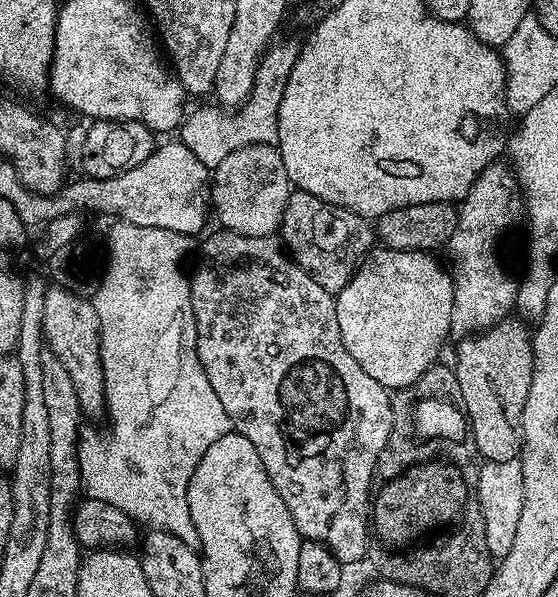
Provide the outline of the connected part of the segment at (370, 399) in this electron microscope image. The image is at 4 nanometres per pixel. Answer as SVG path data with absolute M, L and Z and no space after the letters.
M216 229L213 235L207 235L203 236L203 239L205 238L204 244L200 247L200 264L197 265L196 272L191 272L190 275L192 308L194 309L194 321L196 322L196 352L202 361L202 369L206 373L206 377L210 377L210 385L214 389L214 393L218 393L218 401L222 401L222 405L226 409L228 419L232 422L232 431L237 435L246 437L246 441L250 441L250 445L254 445L254 449L258 449L258 457L262 457L262 465L266 469L274 489L278 489L278 497L282 497L282 501L286 501L286 509L290 509L290 517L294 517L294 525L298 529L298 533L304 539L313 539L322 545L326 545L326 549L330 549L330 553L334 553L334 557L340 564L349 565L348 563L356 563L363 555L365 558L370 551L370 492L374 487L376 460L379 459L381 451L388 444L390 429L392 428L392 401L389 388L382 386L378 381L374 381L374 377L370 377L370 373L366 373L362 369L362 365L358 365L358 361L354 361L354 357L350 357L350 353L346 353L346 345L342 345L342 333L338 329L338 313L336 312L336 301L333 292L322 289L322 285L318 285L318 281L314 281L314 277L310 277L310 273L306 273L300 268L296 260L286 254L279 238L271 235L266 237L246 237L242 233L234 233L233 231L225 231L223 229Z

